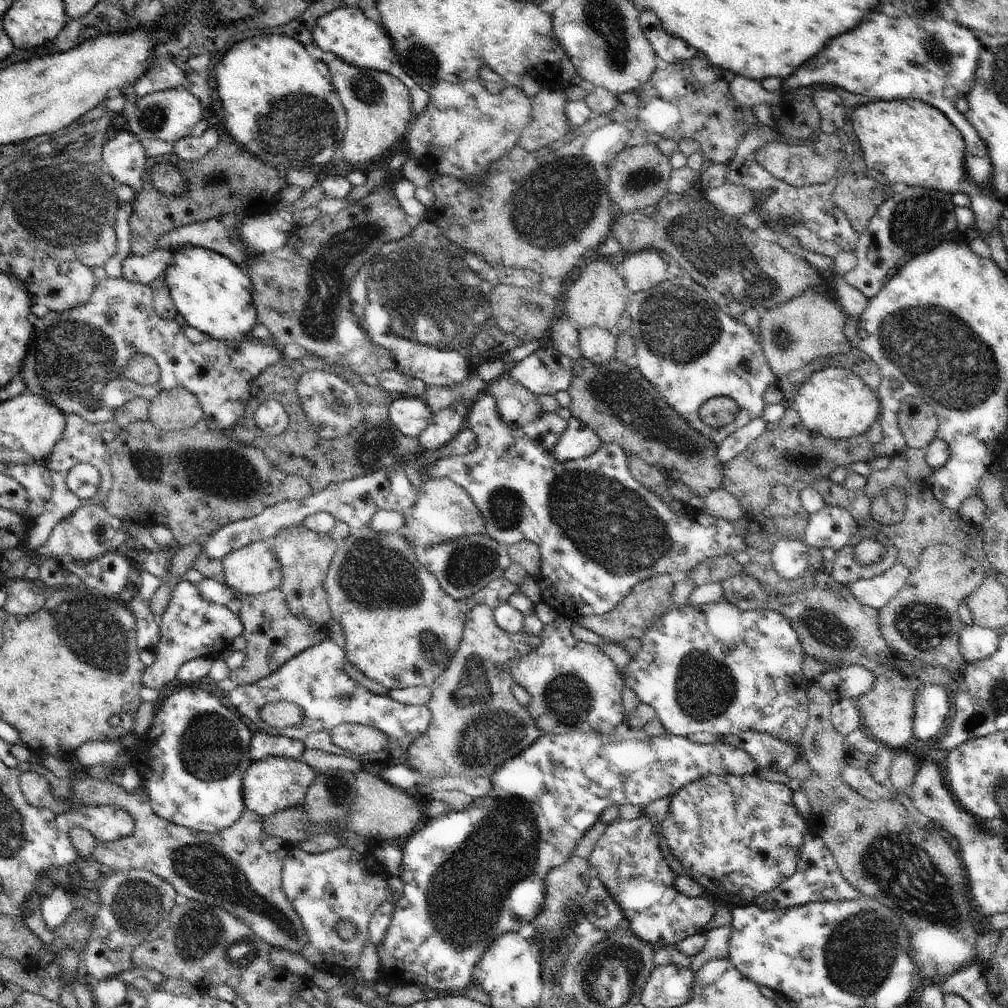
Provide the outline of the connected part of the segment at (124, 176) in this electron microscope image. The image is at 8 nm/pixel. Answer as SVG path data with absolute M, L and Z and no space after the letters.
M122 131L103 146L101 165L114 181L129 184L139 193L146 159L141 140L134 133Z

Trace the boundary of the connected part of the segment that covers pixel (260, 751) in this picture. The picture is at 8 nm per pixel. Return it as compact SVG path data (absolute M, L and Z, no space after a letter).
M253 729L249 753L253 761L263 759L268 755L301 760L306 749L305 744L301 740Z

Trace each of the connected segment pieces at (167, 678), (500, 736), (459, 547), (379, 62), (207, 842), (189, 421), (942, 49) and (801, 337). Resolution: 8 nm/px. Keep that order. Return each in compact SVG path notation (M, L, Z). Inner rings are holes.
M180 581L171 592L171 598L159 623L159 645L154 664L147 666L142 674L142 684L154 690L170 685L177 678L180 667L202 656L216 660L221 652L242 636L243 624L240 616L231 607L206 601L197 586L190 581Z
M488 605L475 606L467 616L463 637L449 667L431 686L431 700L426 705L432 713L431 723L426 732L419 736L407 750L403 760L422 776L434 779L444 777L490 777L507 760L518 756L541 736L541 730L529 715L527 707L520 706L511 691L513 678L509 662L514 656L523 656L540 646L538 636L527 635L522 631L506 632L498 626L493 610Z
M488 533L463 536L458 540L434 545L420 553L424 566L438 579L442 590L453 599L461 601L486 588L493 580L499 579L513 563L507 553L508 546L494 540Z
M338 7L337 9L333 9L332 12L317 19L312 36L314 37L314 44L324 50L324 52L332 52L332 54L341 58L345 63L355 67L385 72L386 74L395 76L402 84L405 84L412 99L410 126L428 106L429 94L426 89L416 84L404 72L391 35L386 32L381 23L378 24L373 19L366 17L364 11L356 7Z
M25 770L19 778L19 785L26 792L26 799L35 807L51 809L52 812L61 813L76 803L83 805L117 804L126 812L129 812L135 820L135 829L130 836L117 841L103 842L96 845L91 858L114 871L129 871L130 869L148 869L154 874L168 880L176 889L179 900L200 901L210 906L223 908L236 918L243 920L252 932L271 947L284 948L288 952L301 952L309 943L309 934L305 929L300 916L290 904L287 896L282 892L283 888L283 860L288 856L289 844L280 837L271 837L263 833L262 816L248 808L240 814L240 818L220 832L210 834L194 830L168 819L160 818L151 807L151 800L146 785L140 785L133 791L127 791L122 785L112 783L112 779L99 781L94 777L88 777L83 781L76 780L73 783L73 800L68 803L58 800L48 779L35 770Z
M182 387L160 392L150 404L147 420L164 432L192 428L203 418L200 401Z
M868 12L864 20L848 30L844 36L837 36L836 40L828 42L820 54L816 54L808 64L800 66L792 76L785 78L782 86L784 91L795 91L799 88L836 84L850 92L867 96L869 100L906 100L918 99L941 110L958 130L965 140L965 171L973 183L986 193L994 192L991 181L993 180L993 166L987 153L984 141L978 136L976 129L969 120L960 113L956 107L956 100L967 96L972 88L976 69L978 68L981 46L978 36L969 28L958 22L950 22L938 17L934 21L906 15L901 18L888 17L882 12Z
M812 288L769 309L768 315L760 321L759 332L764 356L778 381L820 357L843 355L850 351L851 342L844 334L845 316L838 303L828 300Z

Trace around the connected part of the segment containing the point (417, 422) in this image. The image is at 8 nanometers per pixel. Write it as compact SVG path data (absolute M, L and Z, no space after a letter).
M403 396L389 406L392 424L407 437L419 437L430 422L431 410L423 398Z

